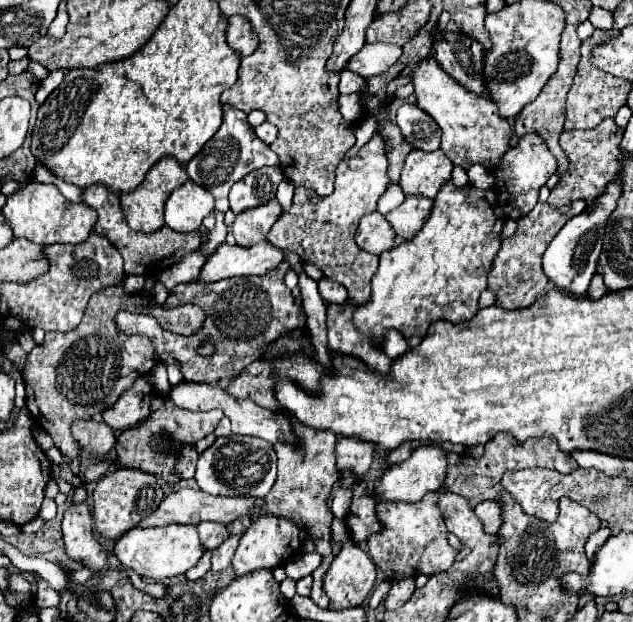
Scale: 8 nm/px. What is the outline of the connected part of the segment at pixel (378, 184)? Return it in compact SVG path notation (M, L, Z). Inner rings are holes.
M379 132L349 160L343 160L337 168L335 190L329 196L315 196L309 188L295 188L293 204L271 226L267 240L281 250L297 254L303 262L315 264L323 274L349 290L349 298L355 306L361 306L371 296L371 278L379 266L379 258L363 252L355 244L355 232L359 220L365 214L377 210L377 200L389 186L387 156L383 150L383 136Z

